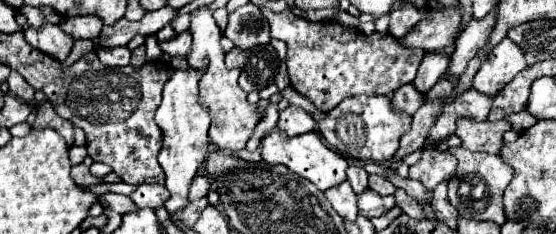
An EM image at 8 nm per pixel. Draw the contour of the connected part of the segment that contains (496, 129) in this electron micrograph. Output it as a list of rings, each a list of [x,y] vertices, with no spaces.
[[[459,119],[455,135],[461,139],[461,147],[469,151],[483,151],[499,155],[503,147],[503,133],[507,133],[511,125],[507,121],[473,121],[473,119]]]

